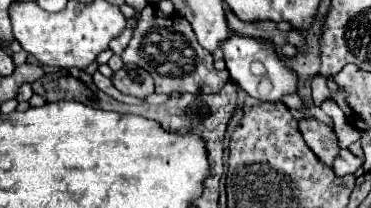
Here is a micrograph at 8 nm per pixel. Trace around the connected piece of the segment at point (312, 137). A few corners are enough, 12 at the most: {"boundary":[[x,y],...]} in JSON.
{"boundary":[[302,119],[300,133],[316,157],[332,167],[340,151],[332,127]]}

